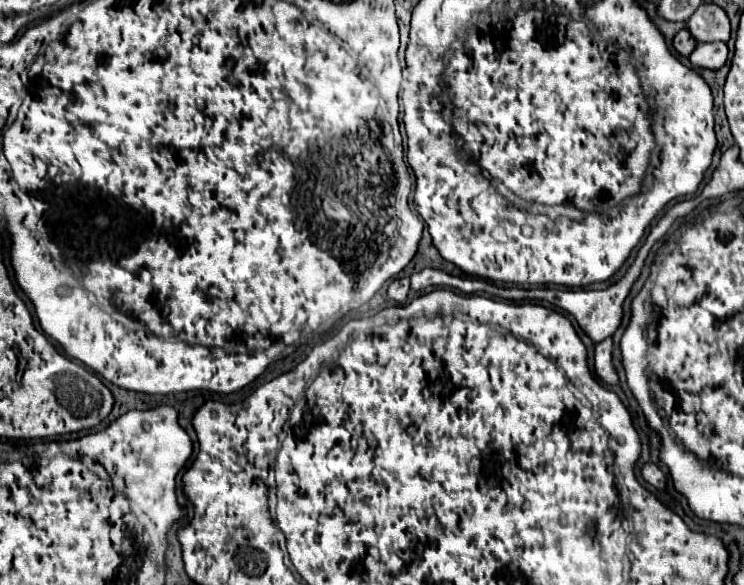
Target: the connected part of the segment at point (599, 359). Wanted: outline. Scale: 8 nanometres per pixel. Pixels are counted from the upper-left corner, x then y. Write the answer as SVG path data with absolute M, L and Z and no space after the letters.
M607 337L605 341L597 343L595 347L595 373L607 383L607 385L617 385L619 375L613 363L613 337Z

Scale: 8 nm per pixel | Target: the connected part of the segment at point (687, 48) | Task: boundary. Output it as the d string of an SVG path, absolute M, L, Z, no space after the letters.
M687 27L681 29L681 31L675 35L675 39L673 39L673 47L675 47L681 55L691 55L693 49L695 49L695 45L697 45L697 41L695 41L695 37L691 35L691 31L689 31Z

